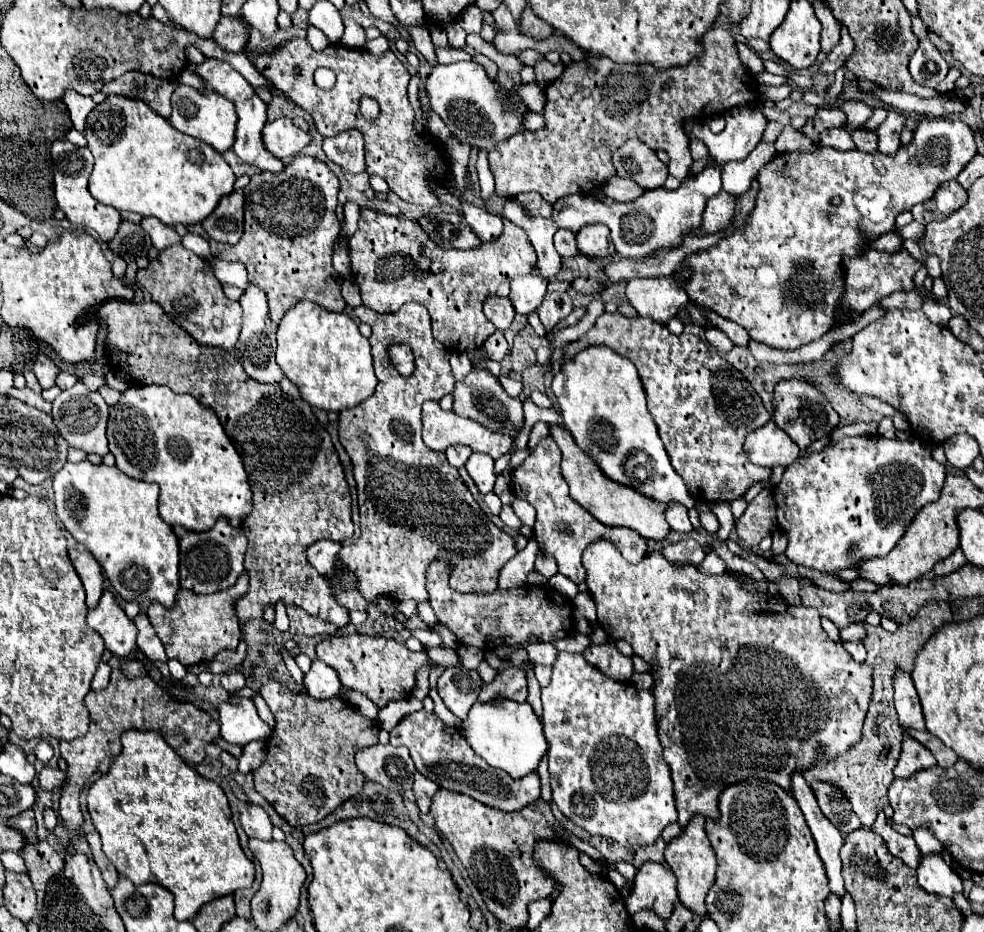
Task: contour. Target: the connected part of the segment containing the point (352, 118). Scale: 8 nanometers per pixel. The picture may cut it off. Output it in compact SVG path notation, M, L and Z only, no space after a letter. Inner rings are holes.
M296 38L273 48L271 52L251 52L245 46L243 54L275 88L283 90L299 108L311 114L321 136L337 136L345 130L359 130L365 138L367 174L381 176L389 184L389 190L405 202L427 208L441 206L435 194L429 192L427 184L429 178L437 182L447 178L449 166L443 156L443 144L431 136L419 136L415 132L415 114L407 98L407 84L411 76L391 50L381 56L373 56L365 48L343 48L343 44L337 42L321 52L315 52L306 39ZM321 66L331 68L337 74L337 84L331 90L321 90L313 82L313 74ZM293 68L300 68L303 72L296 74ZM363 96L377 100L381 108L377 120L367 120L361 114L359 102Z

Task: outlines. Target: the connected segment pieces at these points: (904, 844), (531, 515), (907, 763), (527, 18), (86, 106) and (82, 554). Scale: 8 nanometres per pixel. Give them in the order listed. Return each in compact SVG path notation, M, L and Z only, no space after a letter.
M879 812L879 814L877 814L877 820L875 820L875 824L873 824L873 832L877 832L877 834L885 840L887 850L889 850L893 856L901 858L909 868L917 868L917 866L919 866L919 860L921 860L921 852L919 852L915 840L899 834L899 832L895 832L885 820L887 820L885 814Z
M515 498L513 504L511 504L513 512L517 514L517 518L527 524L527 526L533 526L535 524L535 508L527 502L527 500L521 500L521 498Z
M905 734L905 738L903 738L903 750L901 750L901 756L899 756L897 766L895 766L895 778L913 776L915 772L919 772L923 768L931 768L935 764L937 762L931 756L931 752L923 744L919 744L915 738L911 738L909 734Z
M525 6L523 14L521 14L519 30L521 30L521 34L533 36L533 38L537 38L537 40L543 40L543 38L547 38L547 36L553 34L553 28L551 28L547 22L539 20L539 16L535 16L529 6Z
M67 90L65 96L63 96L63 102L69 108L69 114L71 114L75 130L83 132L85 130L85 118L87 118L87 114L97 106L95 100L91 96L81 96L75 90Z
M71 548L69 550L69 558L85 586L87 592L87 606L95 608L95 604L99 602L101 594L103 594L103 574L101 574L101 566L97 564L97 560L91 556L91 552L87 550L77 550Z

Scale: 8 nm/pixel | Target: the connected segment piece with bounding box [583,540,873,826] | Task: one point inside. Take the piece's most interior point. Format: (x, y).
(747, 686)

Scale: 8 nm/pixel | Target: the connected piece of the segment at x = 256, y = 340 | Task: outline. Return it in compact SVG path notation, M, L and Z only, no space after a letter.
M249 282L247 288L243 290L243 296L239 298L241 306L243 306L243 328L241 328L241 336L237 342L237 350L233 350L233 356L239 360L239 364L245 368L245 372L259 380L259 382L267 382L267 384L277 384L283 376L281 368L275 362L275 330L277 324L269 318L269 306L267 306L267 296L265 292Z

